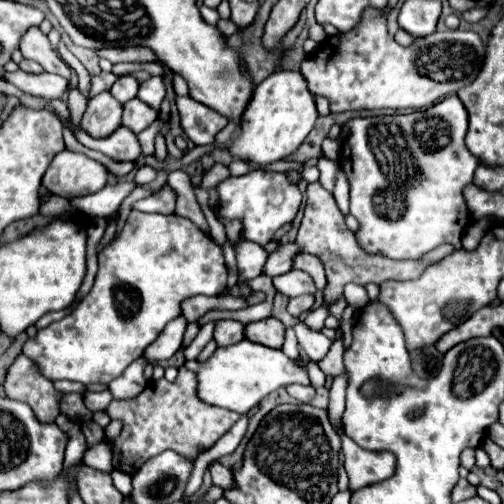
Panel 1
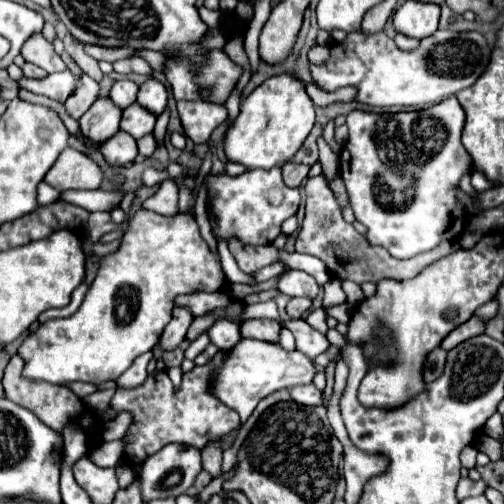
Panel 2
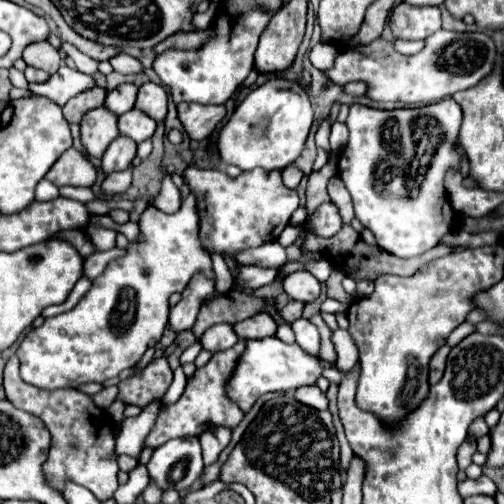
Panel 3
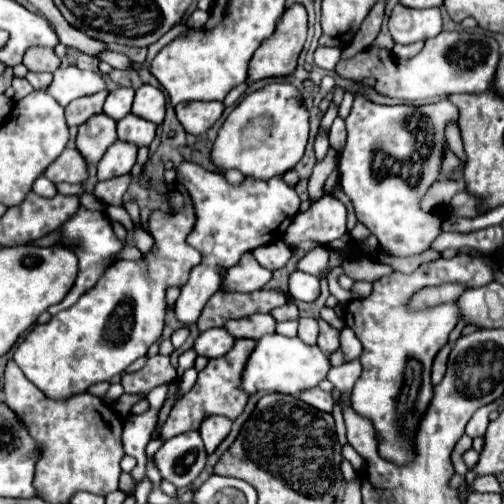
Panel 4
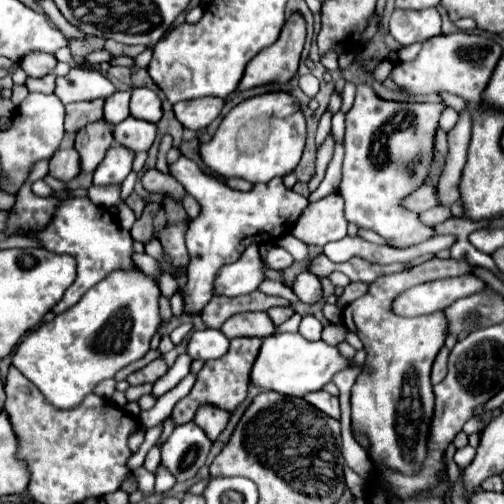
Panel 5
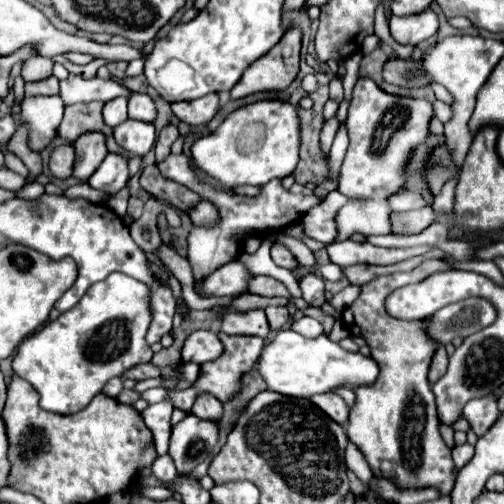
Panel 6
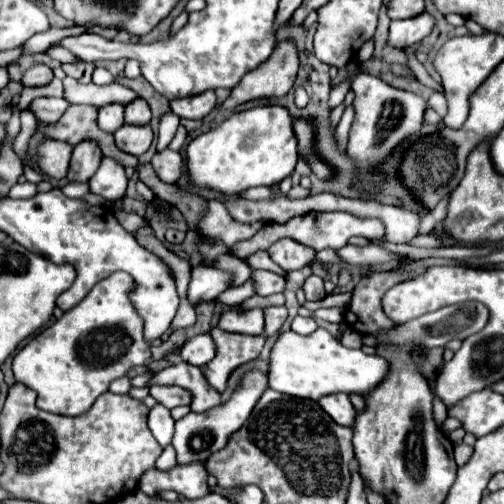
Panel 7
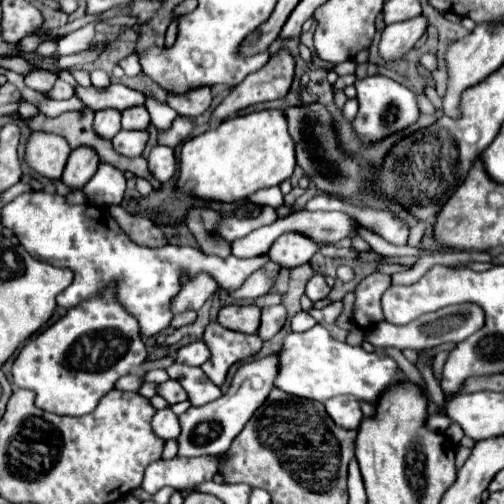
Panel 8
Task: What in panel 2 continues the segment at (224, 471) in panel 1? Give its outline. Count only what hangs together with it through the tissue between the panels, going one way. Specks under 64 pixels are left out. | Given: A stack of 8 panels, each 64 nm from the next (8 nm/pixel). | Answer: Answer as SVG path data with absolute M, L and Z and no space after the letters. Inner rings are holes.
M212 442L202 450L202 466L212 474L212 478L218 478L222 474L222 450L216 448L216 444L218 442Z

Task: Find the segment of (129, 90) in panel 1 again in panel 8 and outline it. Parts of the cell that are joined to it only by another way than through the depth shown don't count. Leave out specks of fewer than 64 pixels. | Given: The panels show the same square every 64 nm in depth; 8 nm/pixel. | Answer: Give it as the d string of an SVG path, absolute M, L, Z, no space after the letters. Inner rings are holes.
M108 108L108 110L100 110L96 112L96 118L94 118L94 128L100 136L104 138L112 138L116 136L116 132L120 132L120 116L122 112L116 110L116 108Z

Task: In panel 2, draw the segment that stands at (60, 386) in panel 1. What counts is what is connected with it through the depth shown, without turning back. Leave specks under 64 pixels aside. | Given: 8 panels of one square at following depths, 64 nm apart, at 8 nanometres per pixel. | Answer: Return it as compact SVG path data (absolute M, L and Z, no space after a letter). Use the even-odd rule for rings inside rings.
M72 382L72 384L64 384L66 388L70 388L76 396L80 396L80 398L86 398L88 394L92 394L92 392L96 392L96 386L92 386L92 384L84 384L84 382Z

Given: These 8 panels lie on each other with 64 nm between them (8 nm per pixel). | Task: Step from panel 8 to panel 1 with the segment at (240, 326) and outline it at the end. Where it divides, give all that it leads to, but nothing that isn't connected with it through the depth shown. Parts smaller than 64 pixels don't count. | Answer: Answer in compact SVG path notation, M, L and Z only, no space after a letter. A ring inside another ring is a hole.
M264 318L260 322L246 324L246 338L258 344L264 344L268 348L282 348L284 334L286 334L286 328L276 318Z

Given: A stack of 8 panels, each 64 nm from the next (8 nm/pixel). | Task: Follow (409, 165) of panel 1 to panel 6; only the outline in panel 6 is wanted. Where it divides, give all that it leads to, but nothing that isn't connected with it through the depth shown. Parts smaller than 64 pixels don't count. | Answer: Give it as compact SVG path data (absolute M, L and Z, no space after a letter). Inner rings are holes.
M360 78L356 82L346 120L350 144L340 176L340 192L348 196L348 202L336 216L342 238L348 238L352 232L364 236L392 234L392 208L388 206L388 198L404 190L406 166L414 150L426 142L432 118L432 102L386 94L370 78Z

